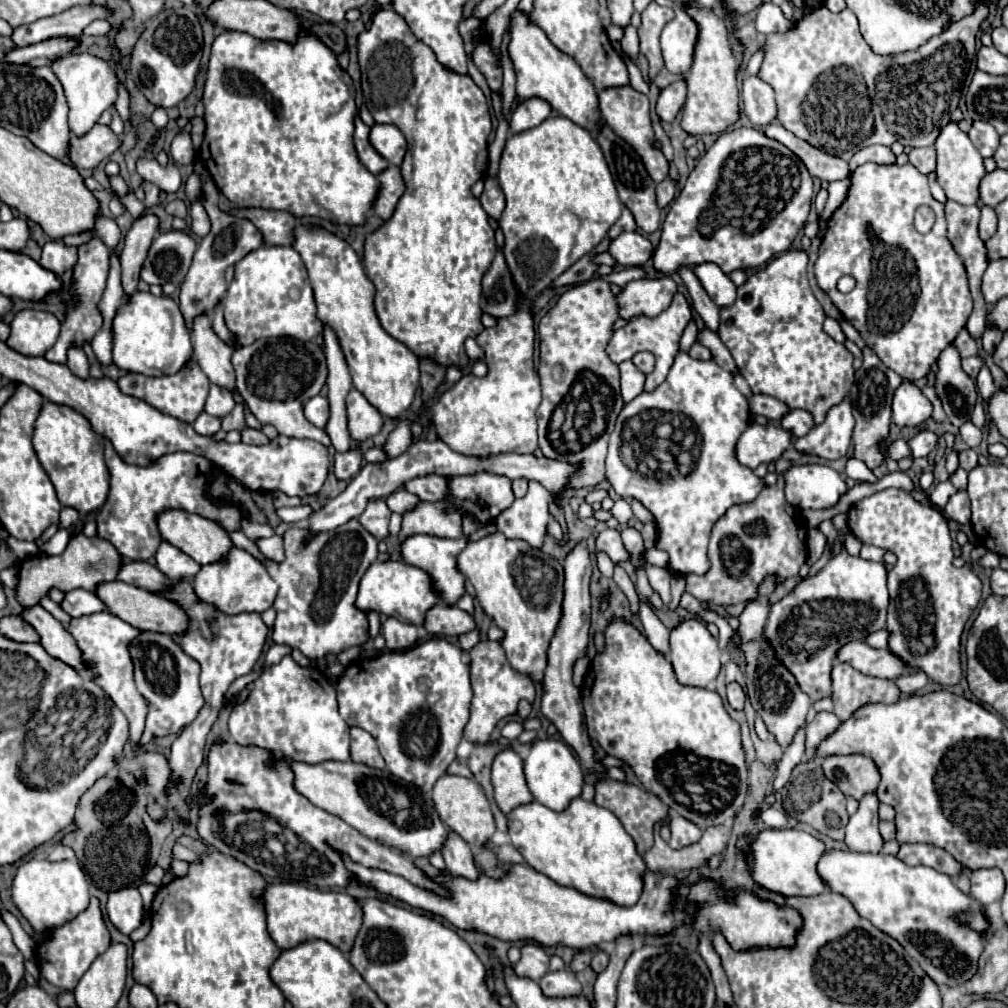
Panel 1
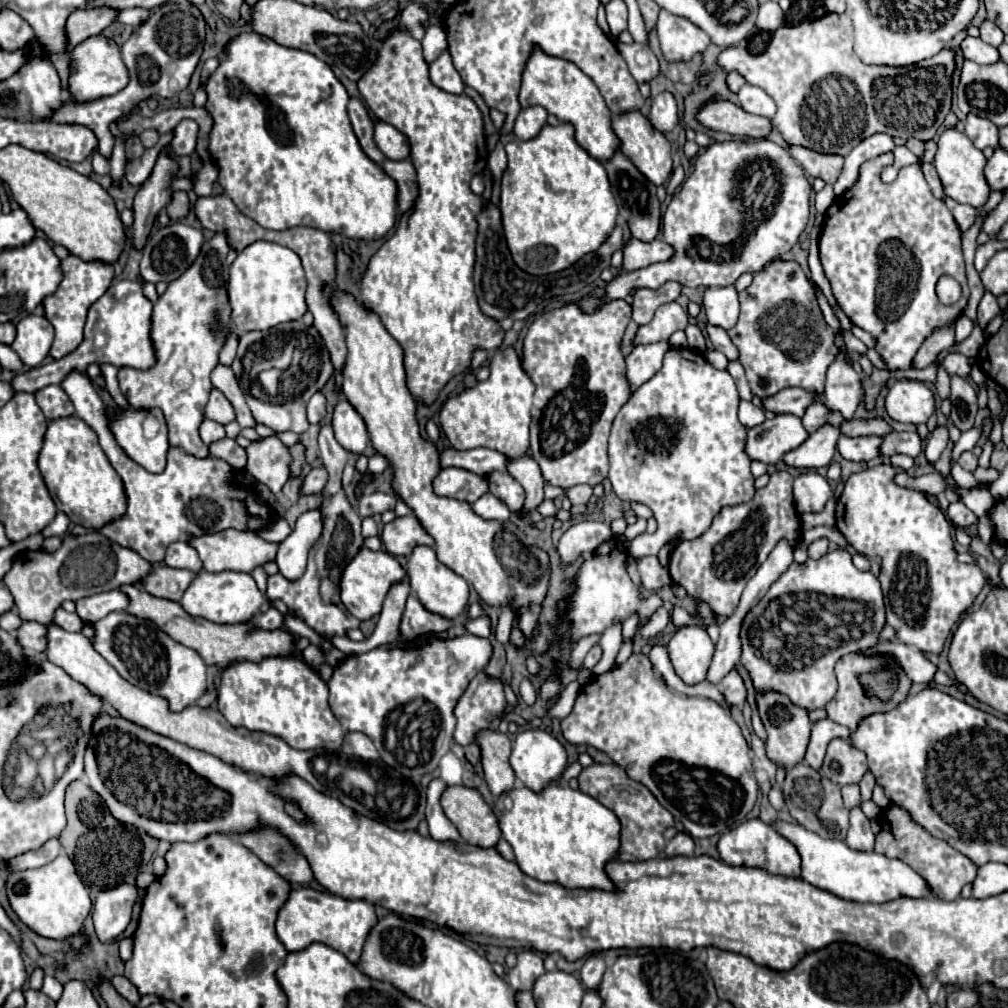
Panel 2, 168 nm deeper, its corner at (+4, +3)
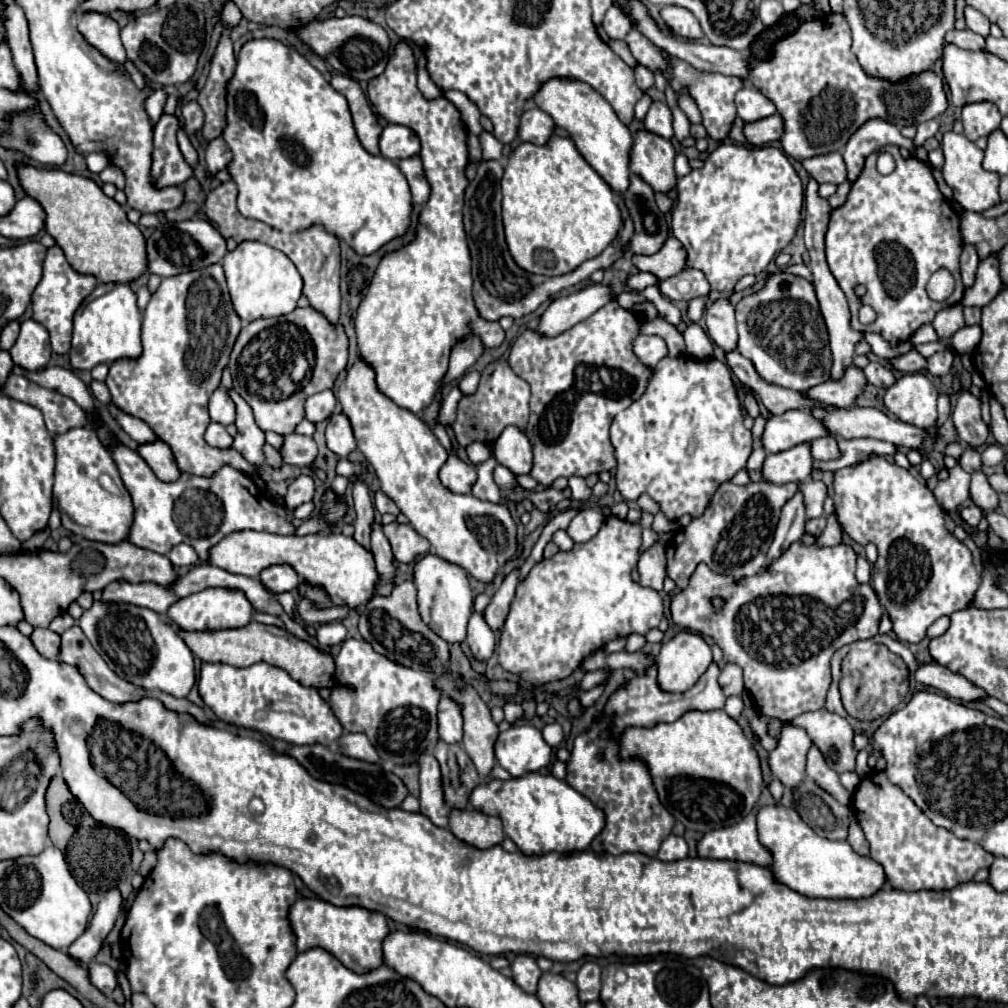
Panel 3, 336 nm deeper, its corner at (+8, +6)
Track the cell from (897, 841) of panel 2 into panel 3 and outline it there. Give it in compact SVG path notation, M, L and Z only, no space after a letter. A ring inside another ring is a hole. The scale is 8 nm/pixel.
M872 771L856 789L854 793L854 809L856 809L856 817L858 823L864 829L864 835L870 843L870 857L876 859L878 863L882 863L888 883L886 887L890 889L900 889L900 891L948 891L956 885L968 883L972 881L974 873L978 869L990 867L994 857L990 853L986 853L980 845L970 843L968 839L958 839L954 833L936 827L912 801L910 797L904 795L904 791L896 785L892 785L886 777L886 773L880 771Z

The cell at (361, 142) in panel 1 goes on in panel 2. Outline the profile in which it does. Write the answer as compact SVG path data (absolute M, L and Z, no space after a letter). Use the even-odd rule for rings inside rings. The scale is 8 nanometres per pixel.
M350 98L348 116L350 116L350 122L354 126L354 134L362 146L362 150L368 154L370 160L374 160L376 164L382 164L386 160L386 156L378 150L378 146L374 142L374 122L372 122L366 106L362 104L362 100Z

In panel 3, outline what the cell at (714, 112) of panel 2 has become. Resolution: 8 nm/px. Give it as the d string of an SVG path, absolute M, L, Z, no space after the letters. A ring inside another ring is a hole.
M770 115L770 117L744 125L744 135L746 135L748 143L752 143L752 145L772 143L772 141L780 139L782 133L784 133L784 129L782 129L780 115Z

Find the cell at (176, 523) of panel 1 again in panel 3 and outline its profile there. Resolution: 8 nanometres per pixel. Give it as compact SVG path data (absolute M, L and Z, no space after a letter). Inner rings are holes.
M238 531L226 535L218 545L214 545L208 553L208 563L216 565L228 573L238 573L246 577L258 577L262 569L278 563L288 563L296 569L296 573L310 581L312 585L320 585L326 589L334 605L346 605L350 611L366 605L370 597L374 597L376 589L376 567L374 555L358 545L352 537L344 537L342 533L316 533L306 537L296 535L274 535L260 531Z

